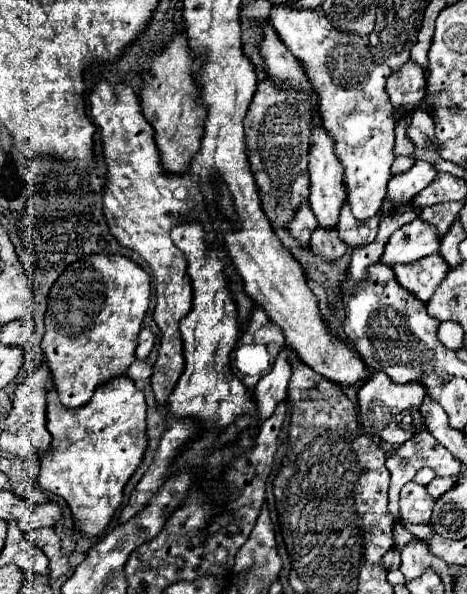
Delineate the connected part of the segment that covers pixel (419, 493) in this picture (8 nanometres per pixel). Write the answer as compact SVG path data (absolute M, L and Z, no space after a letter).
M407 483L401 489L401 499L399 499L401 521L413 523L413 525L429 525L433 503L435 499L427 493L423 485Z

